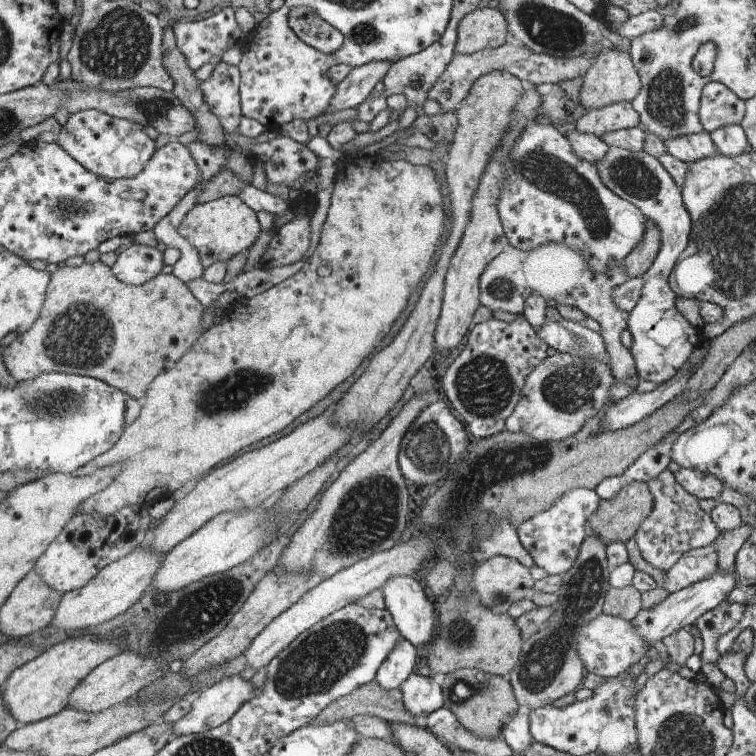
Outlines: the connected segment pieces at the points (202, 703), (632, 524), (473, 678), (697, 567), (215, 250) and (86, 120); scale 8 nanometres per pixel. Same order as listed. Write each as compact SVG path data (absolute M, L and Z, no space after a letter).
M235 674L225 676L210 686L200 689L191 698L190 712L173 723L175 733L178 737L182 735L188 736L189 734L198 734L223 725L235 716L242 705L245 705L254 697L252 694L254 688L250 679L244 680L241 675Z
M633 481L622 487L612 498L601 499L597 512L586 521L586 530L589 534L597 536L606 546L612 543L625 543L634 536L640 522L648 516L652 510L654 497L652 490L646 483Z
M465 668L448 673L441 689L445 706L457 716L468 732L480 740L486 737L500 737L504 722L519 710L512 682L508 678L485 673L480 669Z
M710 543L708 546L692 549L683 554L680 560L667 570L666 589L669 594L677 593L683 588L694 583L710 578L718 569L718 555L716 545Z
M226 195L194 205L182 219L179 233L198 251L205 269L217 262L230 262L242 250L248 251L260 234L260 224L254 209L238 195Z
M96 109L70 114L57 138L57 143L82 163L86 170L113 181L136 177L141 173L155 153L154 141L144 134L142 125Z

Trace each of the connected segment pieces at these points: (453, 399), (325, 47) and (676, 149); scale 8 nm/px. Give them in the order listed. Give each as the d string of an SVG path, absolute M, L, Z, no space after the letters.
M520 315L511 323L502 320L490 319L477 324L468 334L468 342L461 354L450 364L444 374L441 397L452 403L462 422L466 422L470 432L477 439L496 436L505 429L506 419L513 413L520 400L522 387L530 373L548 357L546 349L548 344L541 339L535 328L527 319Z
M298 7L289 14L289 25L308 46L330 54L336 52L343 41L342 33L329 25L310 7Z
M706 132L671 139L666 141L665 145L668 153L687 165L719 153L711 134Z

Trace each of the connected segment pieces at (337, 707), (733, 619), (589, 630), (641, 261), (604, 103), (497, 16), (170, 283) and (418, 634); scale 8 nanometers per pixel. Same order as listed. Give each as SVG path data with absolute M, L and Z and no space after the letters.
M375 682L362 684L350 694L331 702L310 722L314 725L329 725L342 719L351 719L355 715L370 715L384 721L396 721L409 725L423 725L424 719L418 719L404 708L402 691L384 690Z
M722 601L716 608L695 620L694 624L703 640L703 648L699 651L703 663L717 664L721 656L717 649L717 640L742 620L745 607L742 603Z
M603 612L590 622L579 625L574 638L577 641L575 651L579 660L582 661L586 674L598 674L598 676L608 678L617 677L621 672L637 663L650 648L635 632L632 622Z
M654 221L645 226L645 236L628 257L624 258L629 278L644 276L652 266L661 245L661 232Z
M603 48L583 77L580 102L586 111L597 111L620 101L631 103L641 90L641 77L626 51Z
M481 5L469 12L457 26L456 54L470 54L483 48L499 47L508 34L508 23L496 6Z
M101 260L93 264L84 263L78 267L68 267L61 264L58 269L51 274L49 282L45 306L41 318L37 324L33 326L26 334L18 335L17 338L6 348L3 348L1 355L1 367L14 380L25 381L35 378L40 373L45 372L61 372L75 375L86 375L94 377L109 383L110 386L121 390L126 396L134 397L135 399L143 400L149 390L149 386L160 373L164 373L172 366L176 365L181 360L182 354L193 348L194 344L201 338L200 334L204 334L204 326L202 326L202 316L204 316L204 308L202 303L189 289L187 284L179 279L173 273L160 273L156 278L149 280L141 285L130 285L122 282L114 270Z
M397 576L387 580L382 590L385 608L393 615L403 638L416 648L429 648L436 634L436 618L422 586L414 577Z

